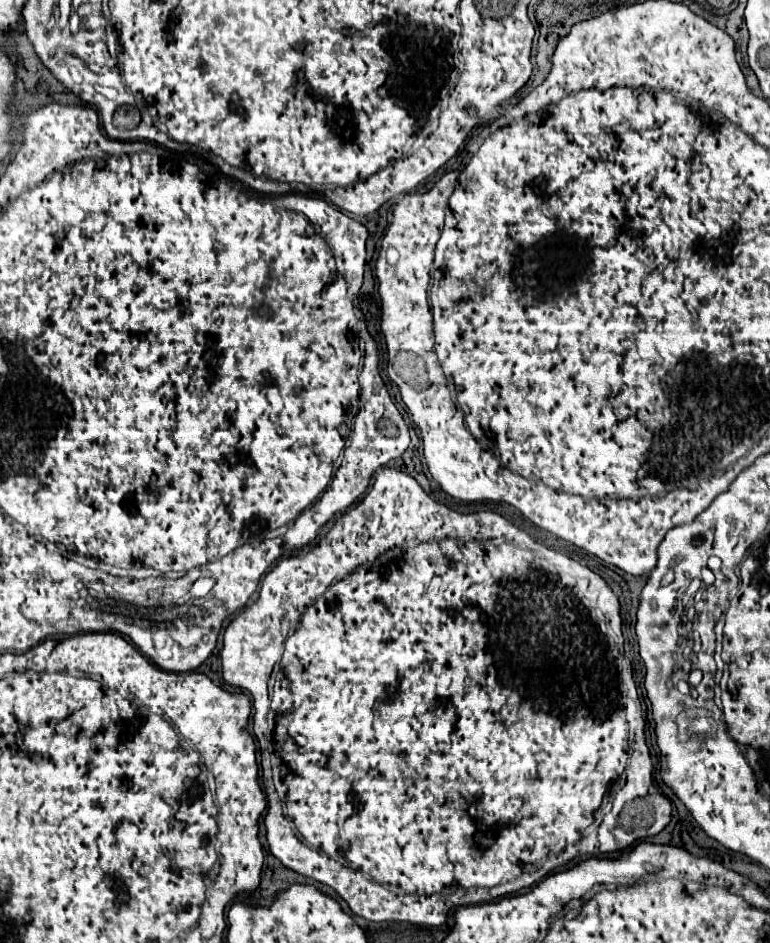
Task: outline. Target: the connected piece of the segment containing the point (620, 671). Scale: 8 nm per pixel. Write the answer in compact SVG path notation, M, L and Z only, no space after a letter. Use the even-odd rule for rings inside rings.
M387 467L379 469L365 499L343 513L307 553L277 563L263 577L259 599L243 609L225 629L225 647L221 653L225 683L251 693L255 709L253 733L261 741L263 757L267 749L271 753L271 763L263 763L263 787L269 797L263 823L271 853L287 869L335 889L351 911L367 921L407 921L437 927L443 925L447 913L455 907L517 893L539 883L549 871L575 857L623 851L661 833L671 821L671 803L653 785L653 761L645 737L645 717L633 681L633 667L623 651L619 613L621 605L617 595L607 581L589 567L539 545L499 513L451 511L433 501L407 473ZM347 573L355 573L355 587L347 585L347 581L339 581L339 577L347 577ZM281 659L283 677L279 677L275 689L271 689L271 679L281 671ZM267 725L273 733L271 747L267 747Z

